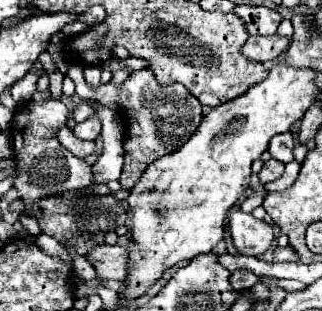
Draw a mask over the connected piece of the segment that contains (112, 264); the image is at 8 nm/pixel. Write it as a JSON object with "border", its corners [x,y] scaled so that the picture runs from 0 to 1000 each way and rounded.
{"border":[[[307,788],[264,833],[295,859],[307,897],[382,904],[394,891],[394,814],[370,788]]]}

